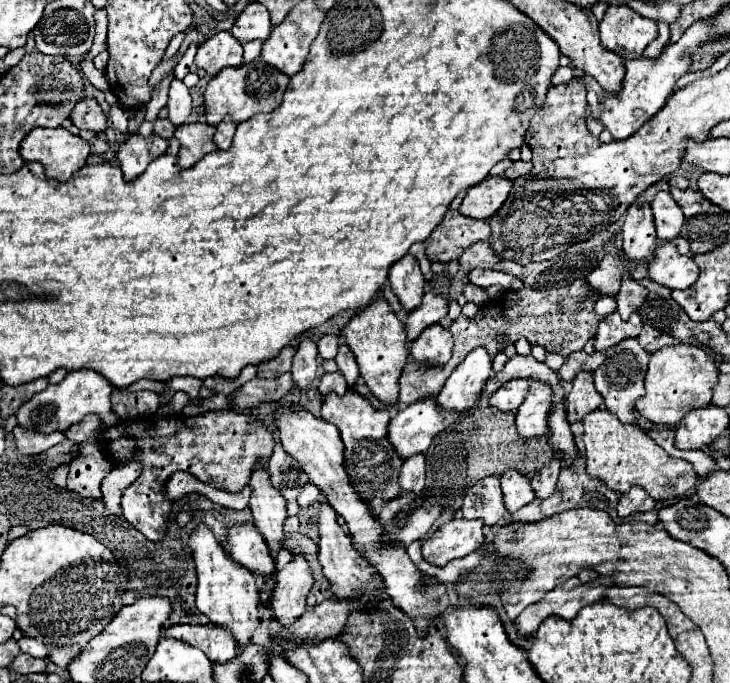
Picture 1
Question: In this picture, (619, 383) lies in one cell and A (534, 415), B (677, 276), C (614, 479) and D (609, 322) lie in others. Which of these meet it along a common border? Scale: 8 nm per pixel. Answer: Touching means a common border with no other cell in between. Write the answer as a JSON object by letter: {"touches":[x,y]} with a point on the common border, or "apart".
{"A":"apart","B":"apart","C":{"touches":[619,419]},"D":{"touches":[619,343]}}

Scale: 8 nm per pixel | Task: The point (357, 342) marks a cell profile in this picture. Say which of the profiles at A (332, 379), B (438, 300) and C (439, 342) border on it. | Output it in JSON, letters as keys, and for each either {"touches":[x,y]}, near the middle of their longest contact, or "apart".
{"A":"apart","B":{"touches":[405,329]},"C":{"touches":[409,351]}}

